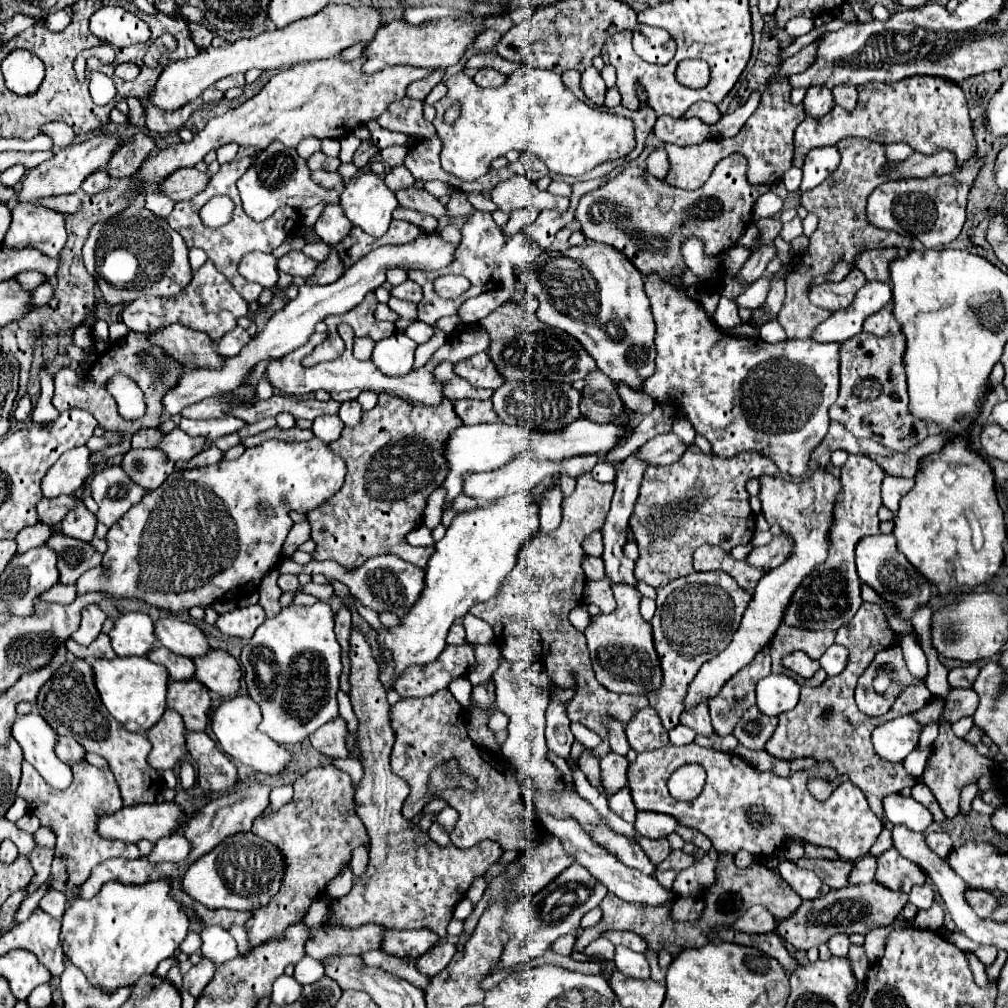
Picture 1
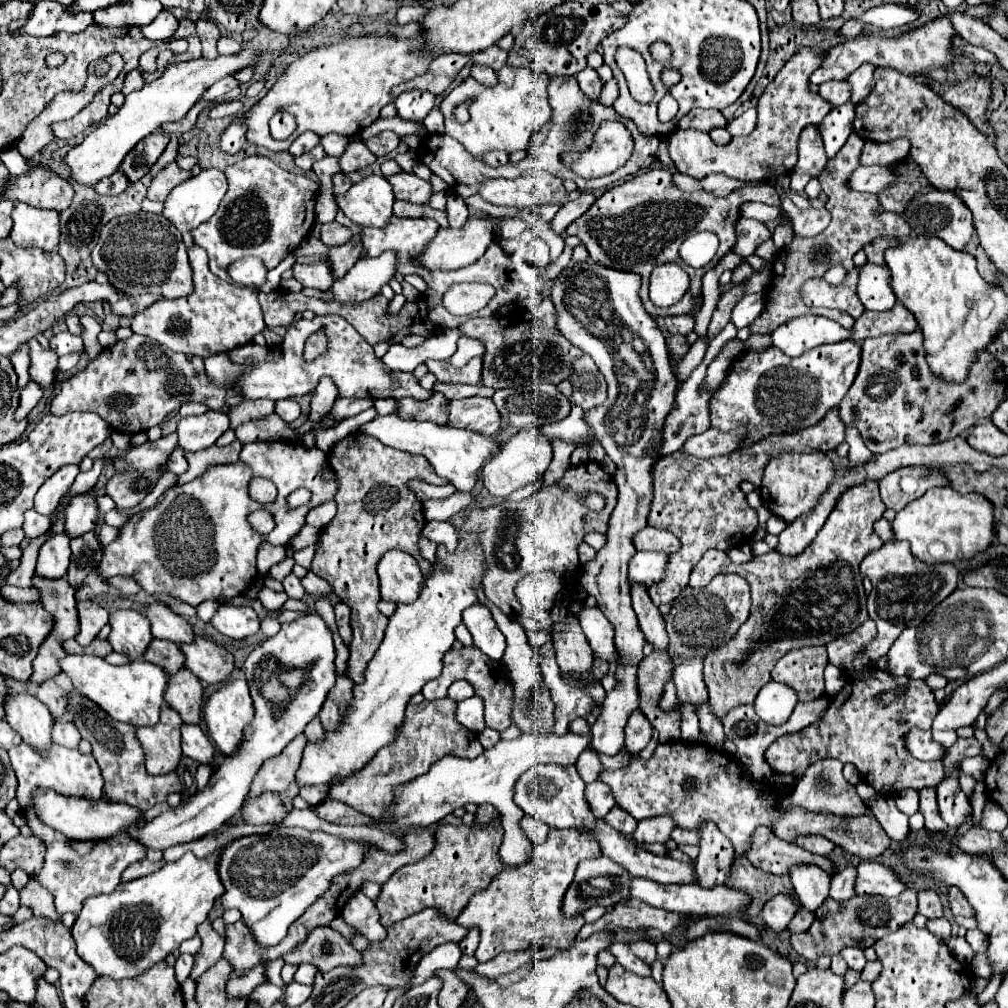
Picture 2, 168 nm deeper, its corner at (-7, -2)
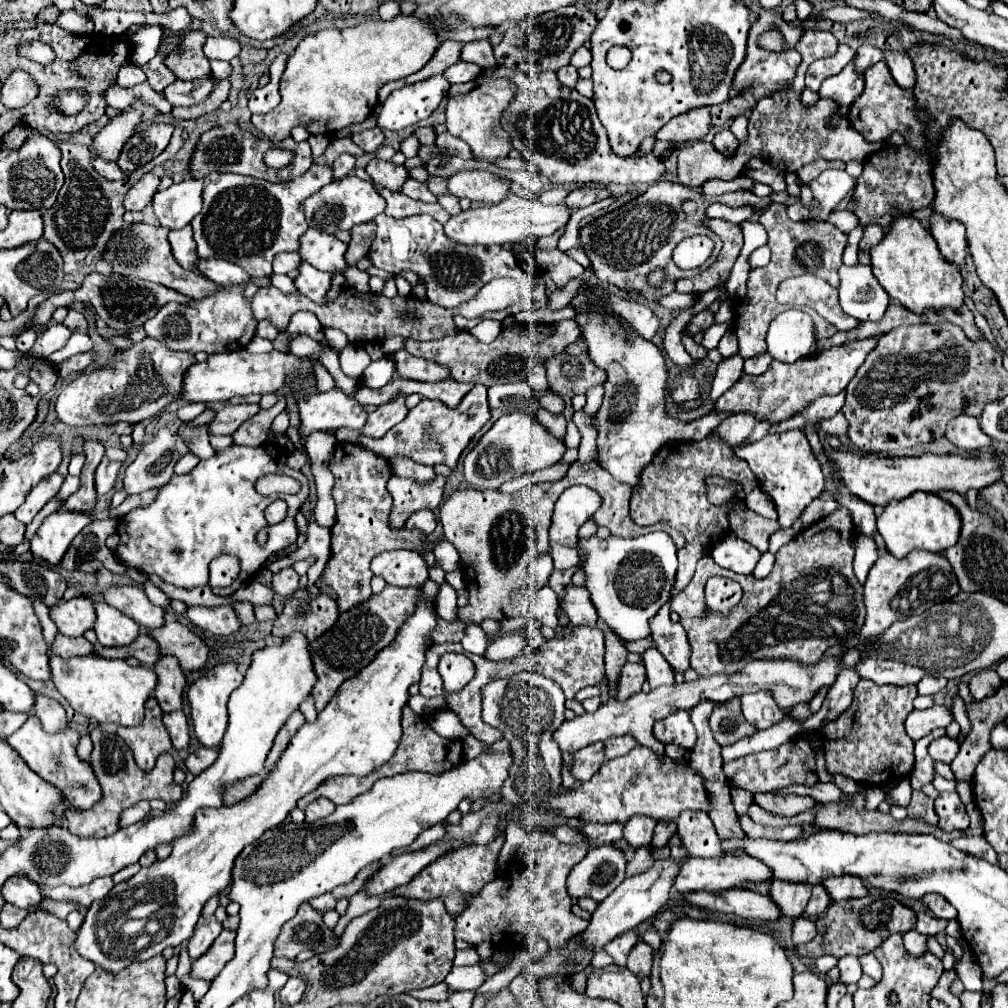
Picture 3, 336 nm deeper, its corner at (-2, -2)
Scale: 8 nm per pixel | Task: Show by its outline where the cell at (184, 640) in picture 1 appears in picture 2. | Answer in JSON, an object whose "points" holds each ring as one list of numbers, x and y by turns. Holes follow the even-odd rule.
{"points":[[151,603,145,611,145,617,151,623,151,633,157,639,169,639,173,643,191,643,193,641,193,629,191,625,175,615,173,611,169,611,165,605,161,603]]}

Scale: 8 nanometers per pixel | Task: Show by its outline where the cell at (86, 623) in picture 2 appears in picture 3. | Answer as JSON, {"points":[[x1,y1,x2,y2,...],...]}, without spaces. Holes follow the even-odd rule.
{"points":[[88,597,60,601,56,607,50,609,50,617,62,635,82,637,96,623,94,601]]}

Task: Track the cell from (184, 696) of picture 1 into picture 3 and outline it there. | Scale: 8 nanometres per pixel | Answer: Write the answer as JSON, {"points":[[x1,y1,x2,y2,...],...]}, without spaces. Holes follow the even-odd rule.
{"points":[[162,657,156,667,158,685,154,689,154,697,158,699,164,713,182,709,182,693,186,687,186,677,174,657]]}

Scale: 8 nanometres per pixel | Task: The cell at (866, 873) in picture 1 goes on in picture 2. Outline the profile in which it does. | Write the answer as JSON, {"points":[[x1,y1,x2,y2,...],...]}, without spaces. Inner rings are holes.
{"points":[[845,865,843,869,839,869,833,877,831,877,831,889,829,889,829,897,835,901,847,901,853,897,853,875,855,875,855,867]]}

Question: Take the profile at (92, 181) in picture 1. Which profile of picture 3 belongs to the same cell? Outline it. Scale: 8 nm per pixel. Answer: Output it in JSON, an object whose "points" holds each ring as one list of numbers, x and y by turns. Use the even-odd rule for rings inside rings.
{"points":[[94,159,92,165,108,181,120,181,120,179,124,179,124,173,120,171,120,167,116,163,110,163,110,161,104,161,104,159]]}

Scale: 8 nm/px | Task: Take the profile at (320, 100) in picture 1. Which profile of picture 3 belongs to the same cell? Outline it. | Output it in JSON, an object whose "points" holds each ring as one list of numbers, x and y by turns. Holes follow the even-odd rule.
{"points":[[398,15,392,21,366,21,348,29,324,29,316,35,308,35,286,61,280,79,280,105,266,115,252,115,252,125,272,143,280,143,290,137,290,131,296,125,306,127,312,135,332,135,348,125,362,123,372,115,372,109,378,103,378,89,388,81,398,81,420,71,440,43,442,39,436,35,434,27,418,15]]}

